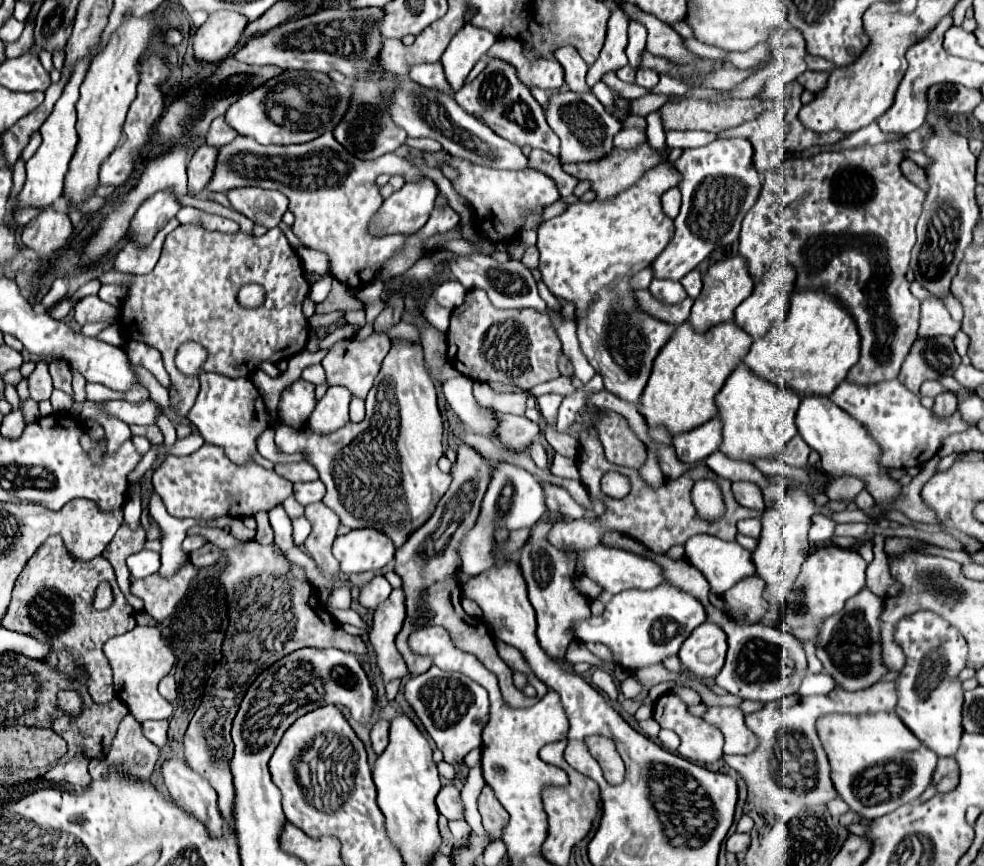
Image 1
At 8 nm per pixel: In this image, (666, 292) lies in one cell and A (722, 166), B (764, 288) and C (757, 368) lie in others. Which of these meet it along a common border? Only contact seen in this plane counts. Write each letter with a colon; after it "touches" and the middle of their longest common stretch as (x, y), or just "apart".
A: touches (667, 278)
B: apart
C: apart

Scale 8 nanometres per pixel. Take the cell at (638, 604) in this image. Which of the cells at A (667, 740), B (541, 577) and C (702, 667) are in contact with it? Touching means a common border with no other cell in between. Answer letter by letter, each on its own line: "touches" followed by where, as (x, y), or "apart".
A: apart
B: touches (572, 626)
C: touches (689, 635)

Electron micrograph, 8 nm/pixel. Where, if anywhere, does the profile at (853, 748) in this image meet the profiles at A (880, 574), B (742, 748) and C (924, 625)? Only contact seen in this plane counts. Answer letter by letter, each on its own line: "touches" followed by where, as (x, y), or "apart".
A: apart
B: apart
C: touches (915, 735)

